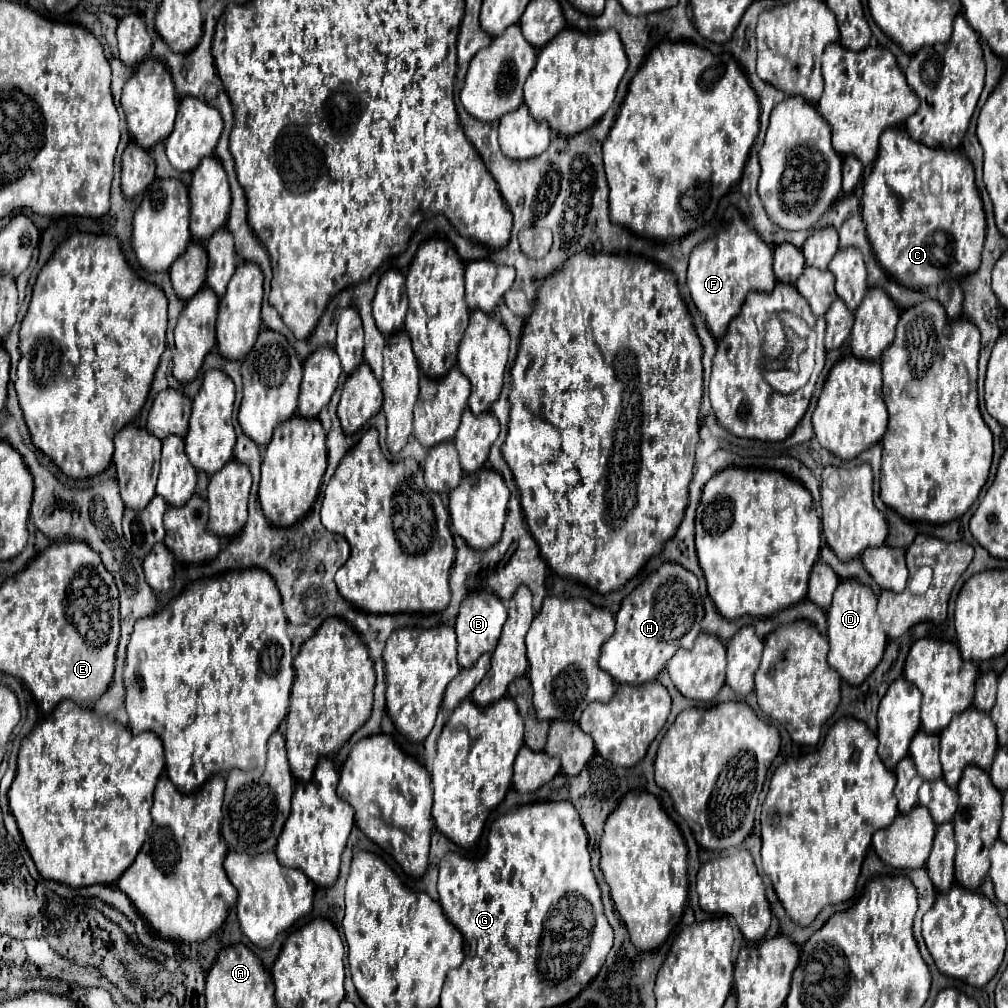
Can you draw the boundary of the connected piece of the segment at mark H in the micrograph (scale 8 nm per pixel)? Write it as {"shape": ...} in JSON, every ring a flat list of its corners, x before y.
{"shape":[[664,563,622,601,620,611,616,613,616,633,602,647,600,667,608,671,616,683,642,685,654,681,678,649,690,649,694,645,694,639,700,635,702,617,704,607,698,591,698,579,678,563]]}

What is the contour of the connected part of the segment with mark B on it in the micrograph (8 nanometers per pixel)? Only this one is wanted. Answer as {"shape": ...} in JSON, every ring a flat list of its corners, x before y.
{"shape":[[470,593,462,601,460,613,456,617,456,635,458,635,458,663,462,667,472,667,482,653,492,653,500,639,502,625,506,621,506,607,494,593]]}

